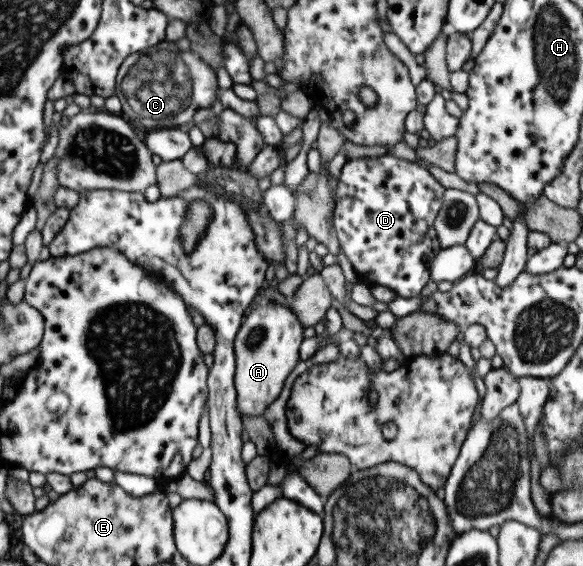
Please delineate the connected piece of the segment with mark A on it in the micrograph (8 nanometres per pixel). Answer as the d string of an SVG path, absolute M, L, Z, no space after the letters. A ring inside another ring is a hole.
M285 299L274 305L258 306L245 316L234 341L234 386L239 418L263 416L265 408L275 402L283 390L287 376L299 364L303 334L304 324L301 324L296 312L287 305Z

